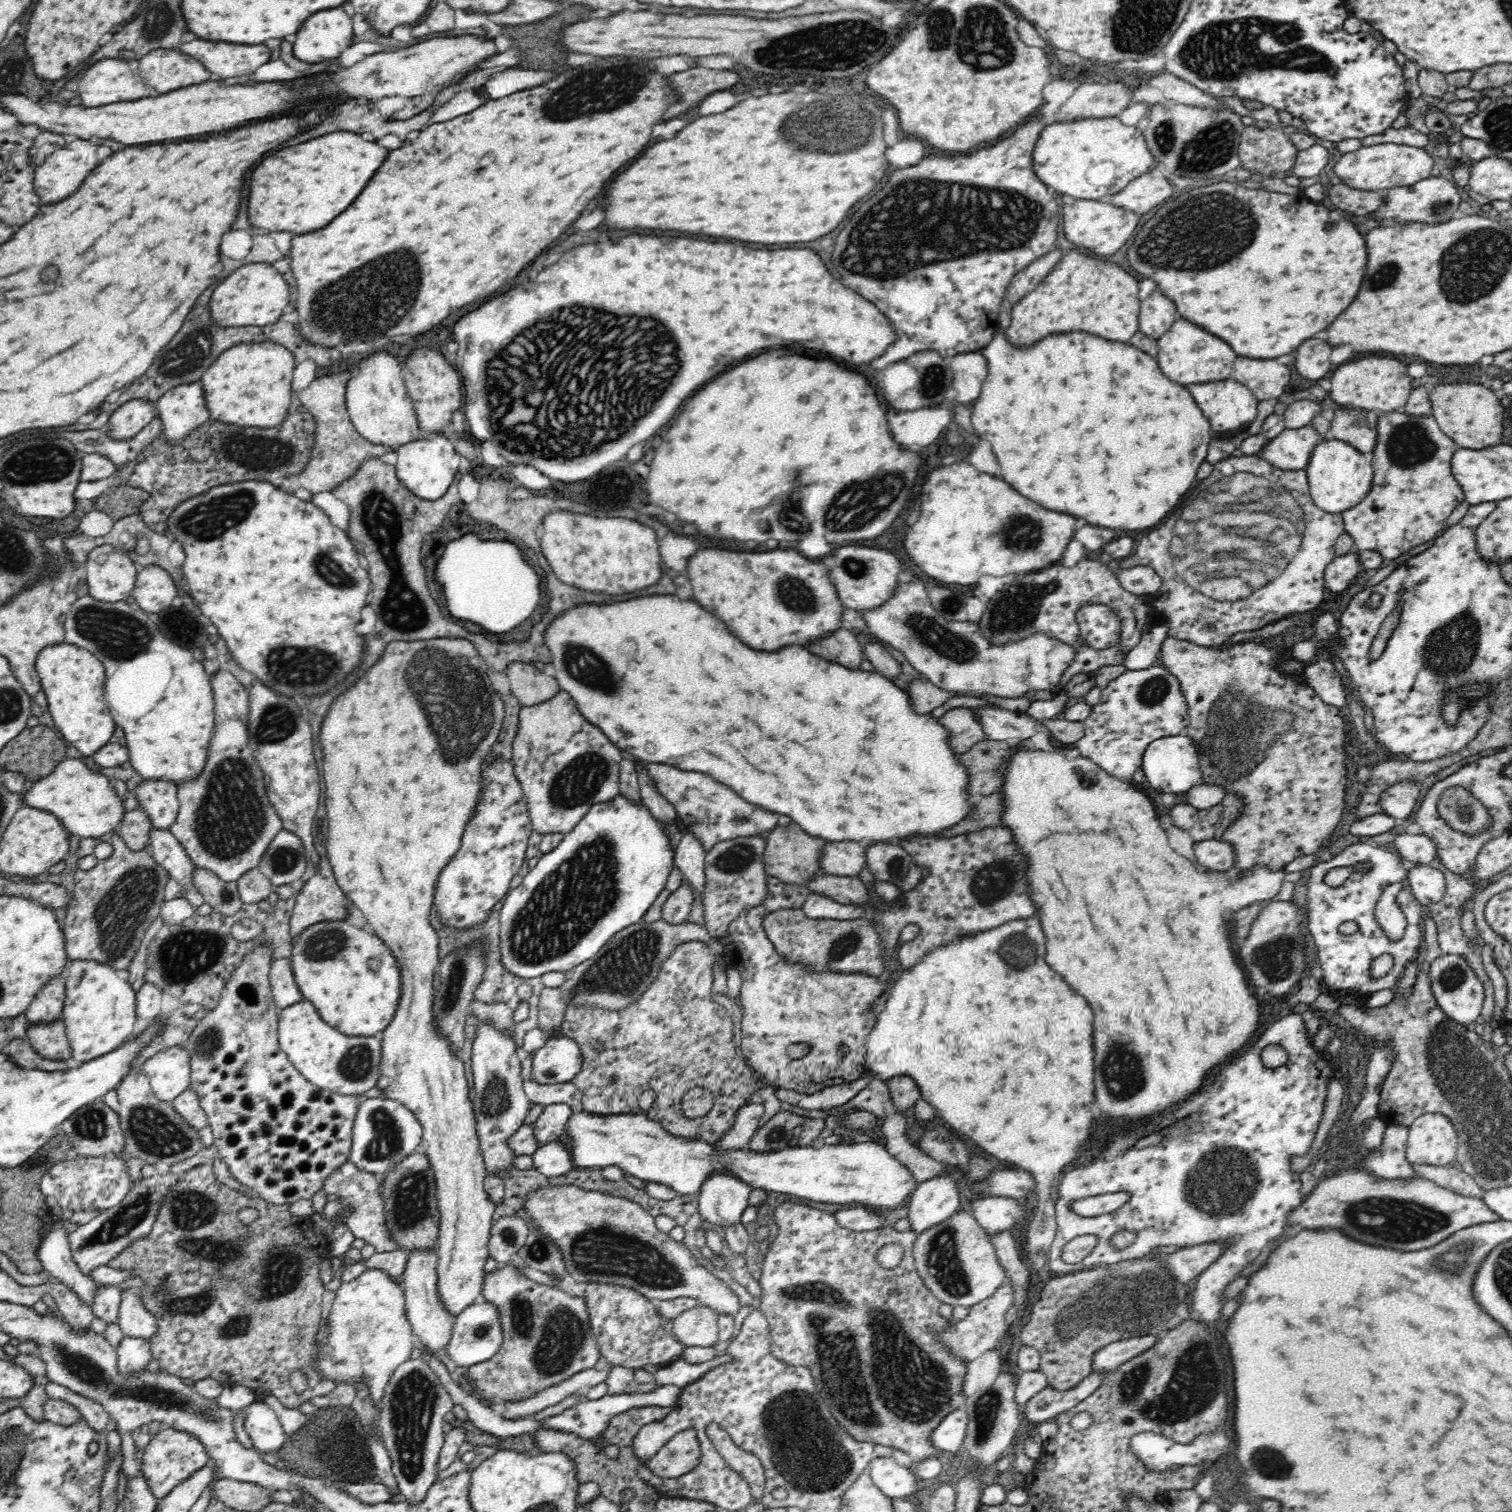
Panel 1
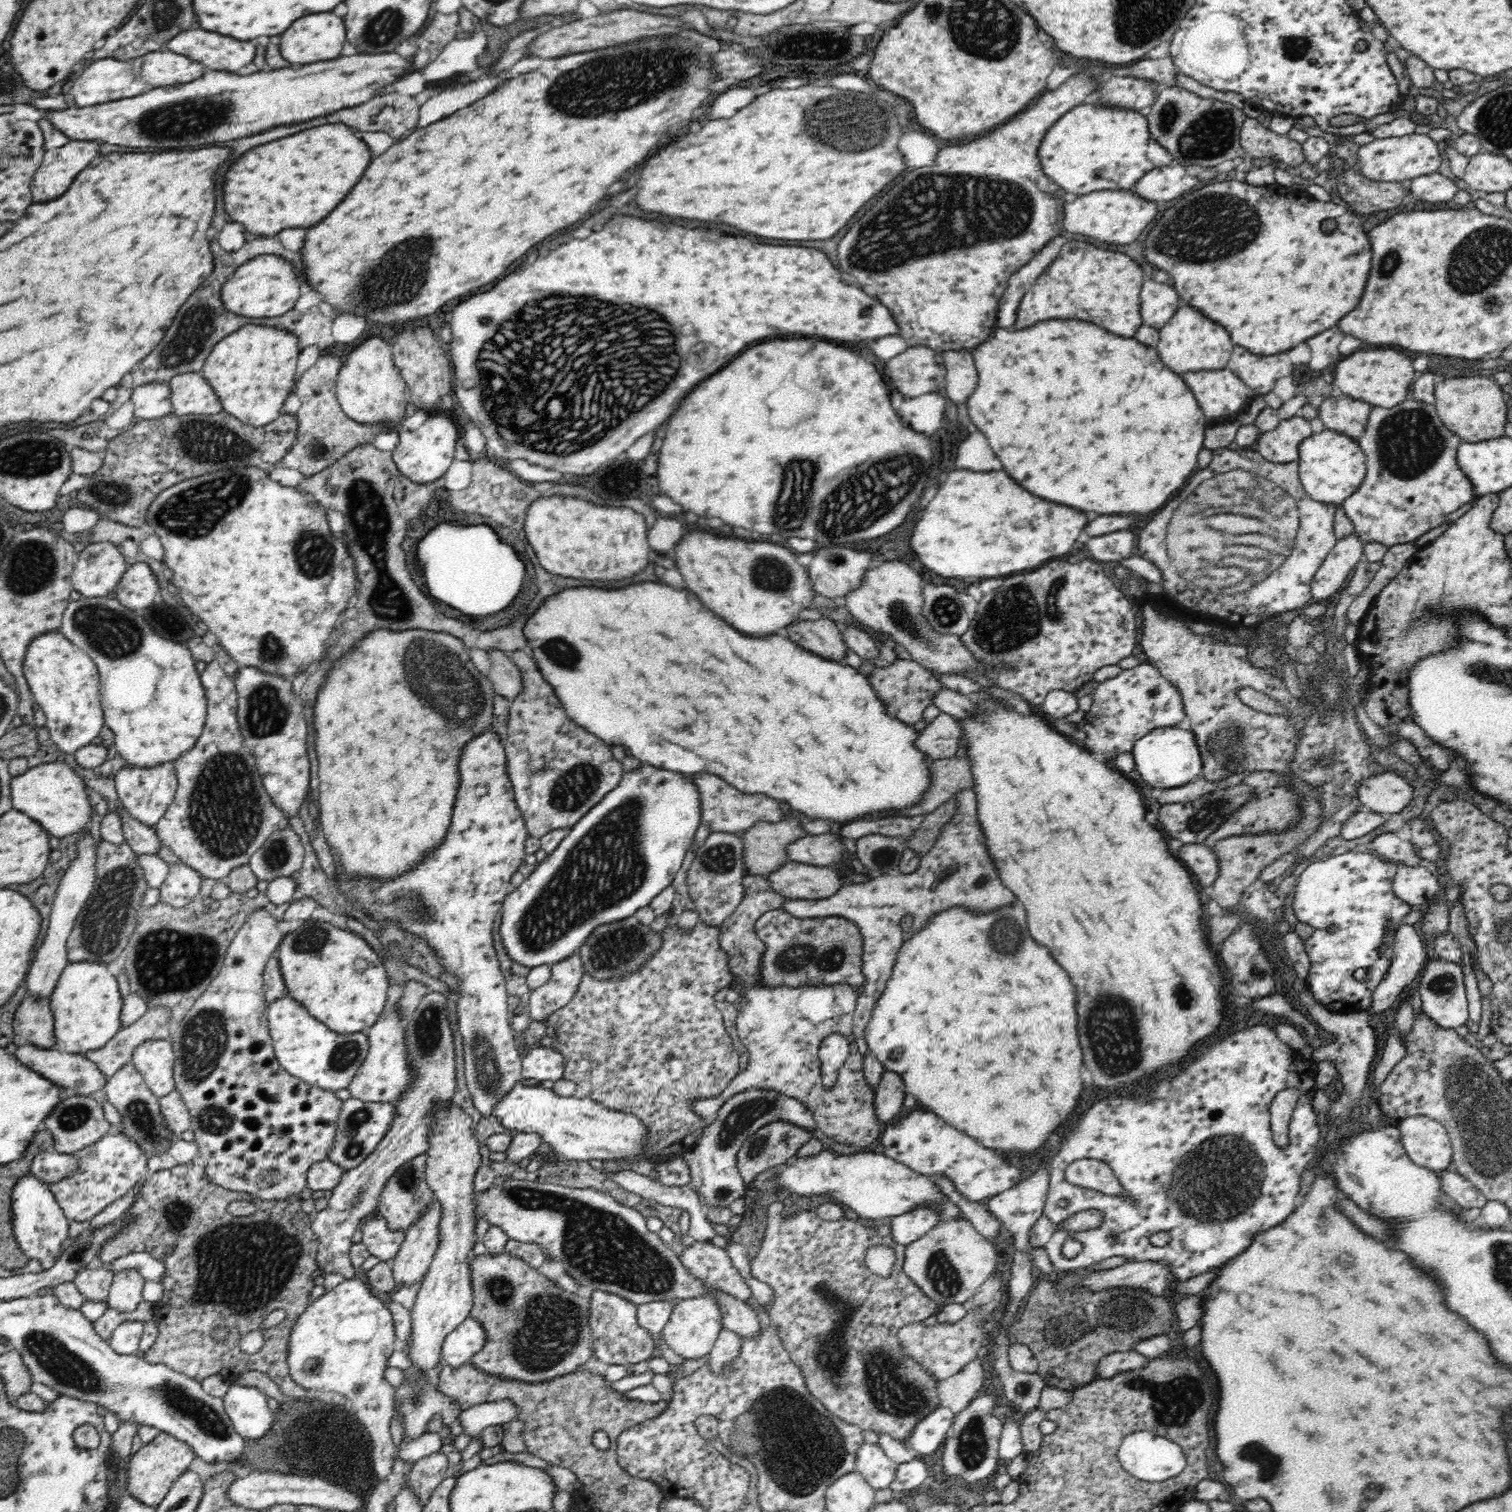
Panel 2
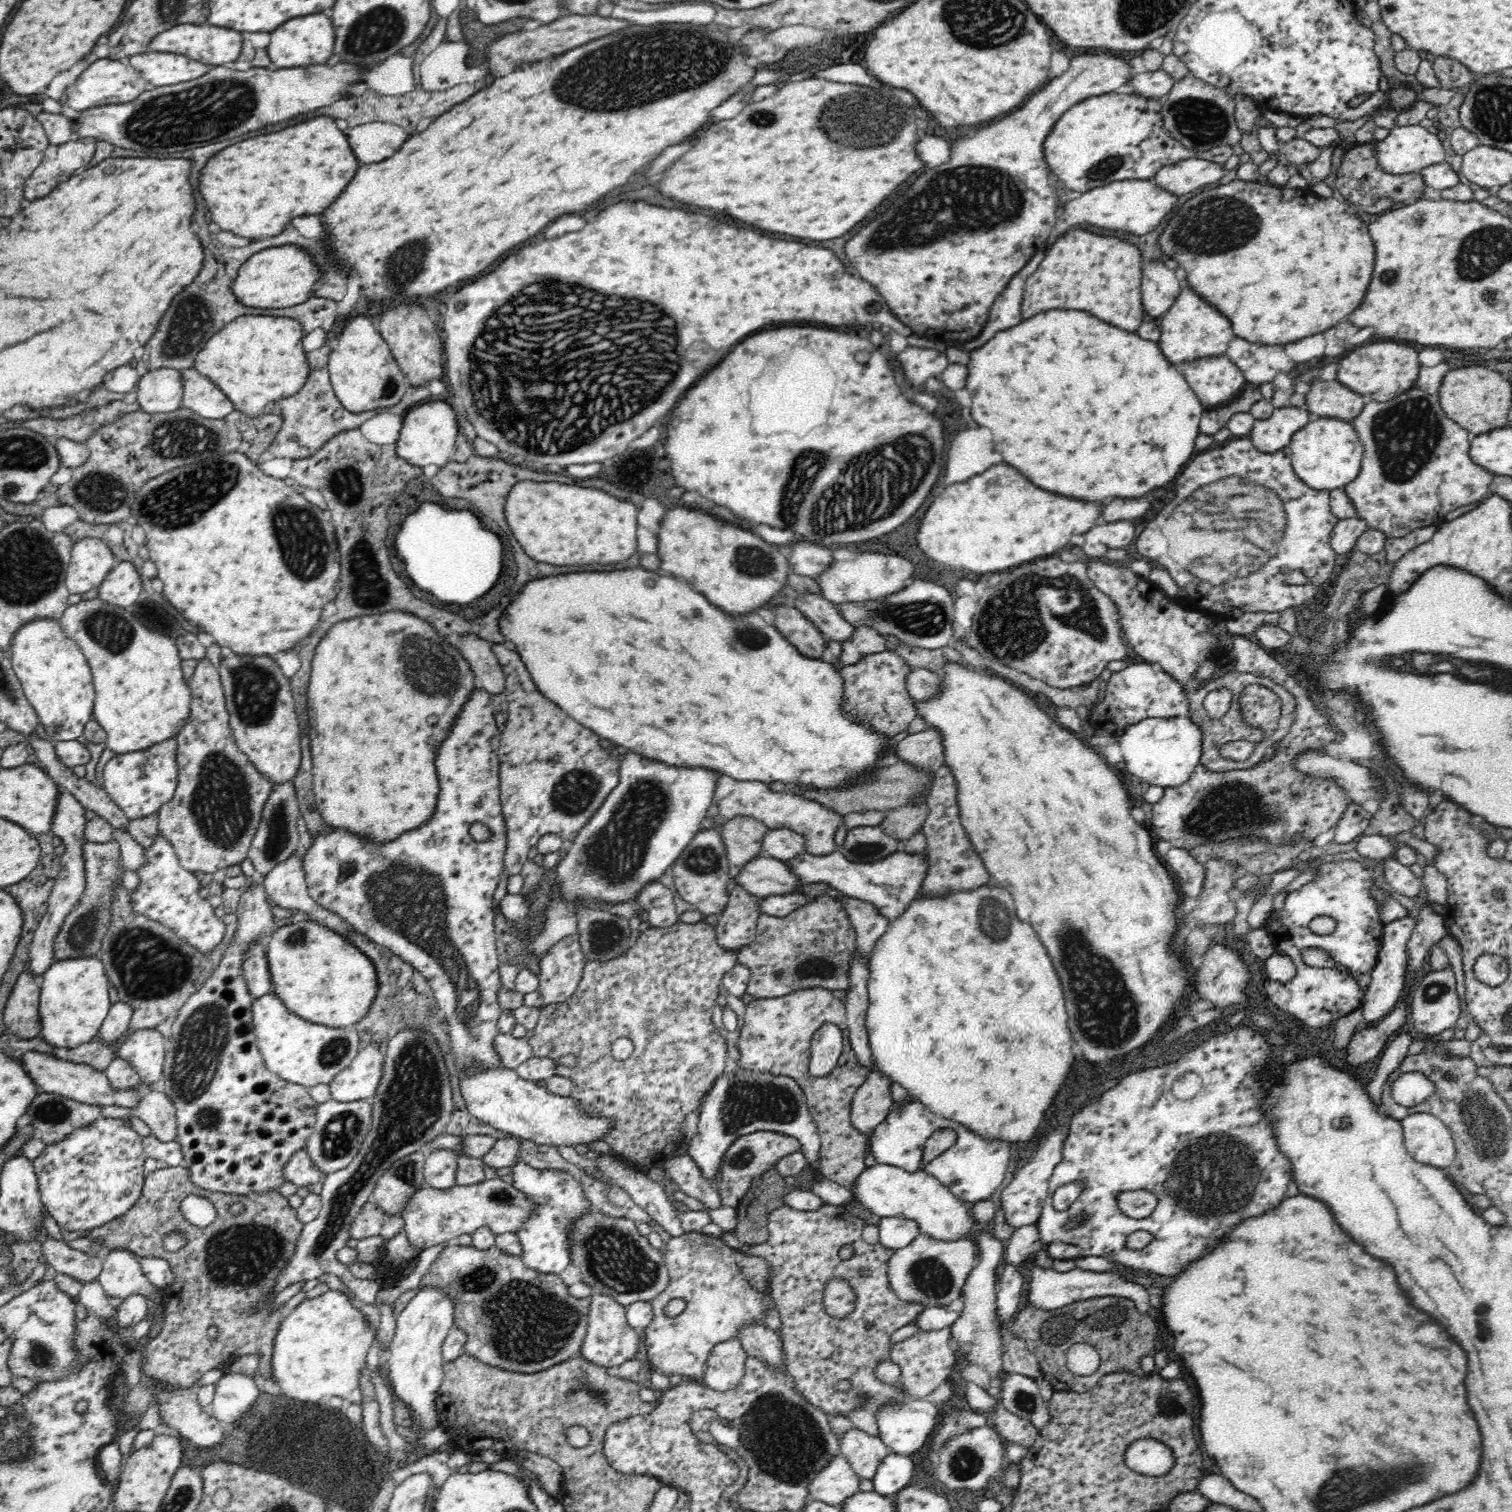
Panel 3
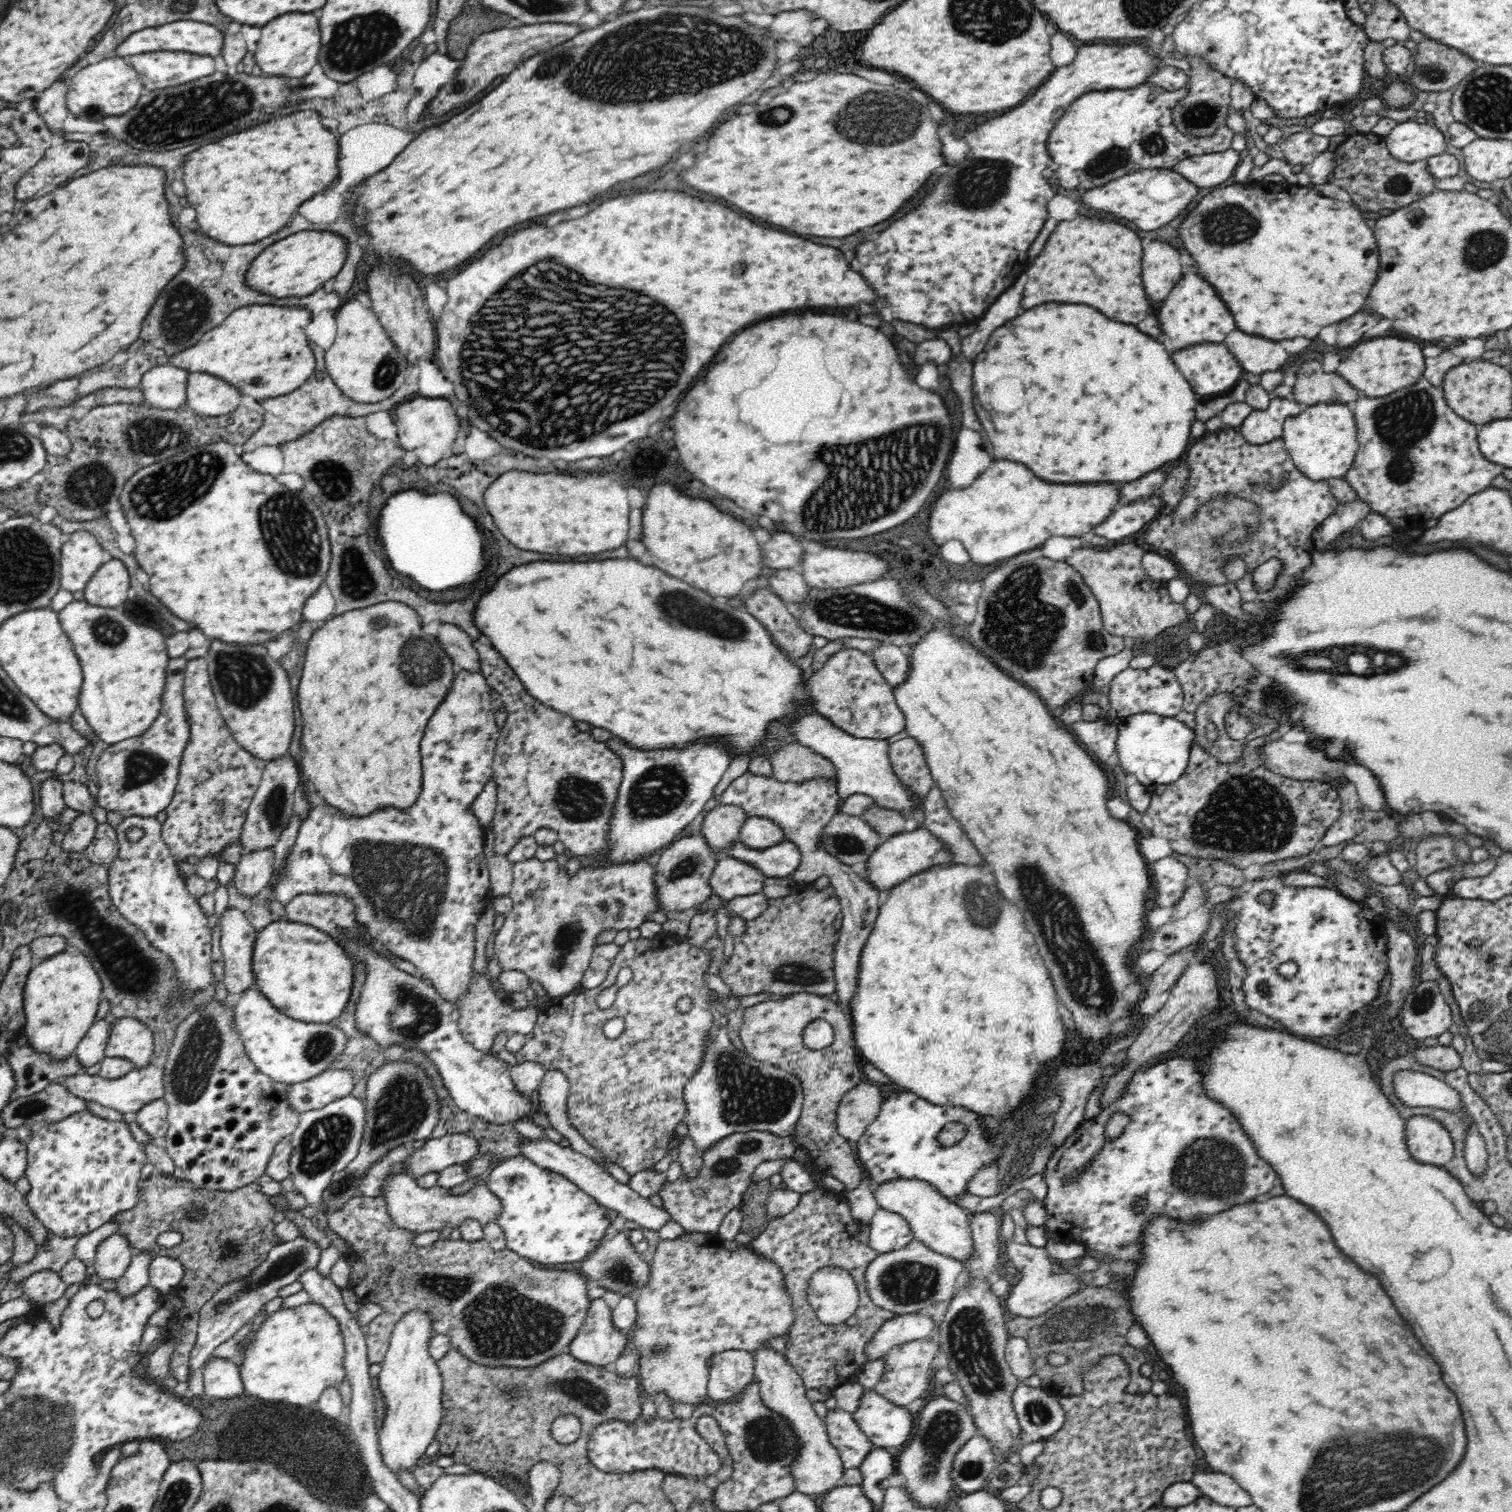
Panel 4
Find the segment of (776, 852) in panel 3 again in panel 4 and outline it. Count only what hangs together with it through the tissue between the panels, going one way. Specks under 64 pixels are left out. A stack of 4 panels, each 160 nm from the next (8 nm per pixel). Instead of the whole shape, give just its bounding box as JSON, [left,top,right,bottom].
[740,815,785,848]

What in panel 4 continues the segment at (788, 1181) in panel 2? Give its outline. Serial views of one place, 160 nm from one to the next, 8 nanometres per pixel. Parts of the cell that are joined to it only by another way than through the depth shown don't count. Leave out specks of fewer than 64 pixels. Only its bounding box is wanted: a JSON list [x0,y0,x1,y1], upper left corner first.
[875,1180,974,1264]

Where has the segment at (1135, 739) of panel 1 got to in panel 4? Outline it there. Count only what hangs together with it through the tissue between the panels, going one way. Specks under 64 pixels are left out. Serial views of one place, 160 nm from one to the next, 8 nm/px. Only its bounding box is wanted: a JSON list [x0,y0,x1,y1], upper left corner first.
[1109,662,1184,718]

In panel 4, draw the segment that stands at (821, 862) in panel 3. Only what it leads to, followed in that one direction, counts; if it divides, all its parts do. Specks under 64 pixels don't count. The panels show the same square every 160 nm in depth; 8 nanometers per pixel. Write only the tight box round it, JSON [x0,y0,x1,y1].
[714,826,953,892]

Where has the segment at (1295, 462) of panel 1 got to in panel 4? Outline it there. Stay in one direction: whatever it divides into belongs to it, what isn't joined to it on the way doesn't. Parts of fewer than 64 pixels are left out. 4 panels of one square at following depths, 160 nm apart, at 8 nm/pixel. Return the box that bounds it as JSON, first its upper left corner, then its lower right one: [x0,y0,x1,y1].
[1238,397,1305,444]

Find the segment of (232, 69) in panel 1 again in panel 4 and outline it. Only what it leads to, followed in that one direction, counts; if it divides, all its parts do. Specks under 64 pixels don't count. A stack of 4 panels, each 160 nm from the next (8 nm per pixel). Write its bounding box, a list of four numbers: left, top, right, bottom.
[114,20,224,58]

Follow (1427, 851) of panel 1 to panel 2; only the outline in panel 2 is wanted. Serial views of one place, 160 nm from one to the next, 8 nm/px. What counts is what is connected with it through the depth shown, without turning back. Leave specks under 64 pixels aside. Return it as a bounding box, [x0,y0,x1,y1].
[1370,833,1420,864]

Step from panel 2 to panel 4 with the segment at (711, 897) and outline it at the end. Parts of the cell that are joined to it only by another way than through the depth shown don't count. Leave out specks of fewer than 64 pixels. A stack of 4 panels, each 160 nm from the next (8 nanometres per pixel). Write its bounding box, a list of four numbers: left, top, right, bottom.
[654,834,719,914]

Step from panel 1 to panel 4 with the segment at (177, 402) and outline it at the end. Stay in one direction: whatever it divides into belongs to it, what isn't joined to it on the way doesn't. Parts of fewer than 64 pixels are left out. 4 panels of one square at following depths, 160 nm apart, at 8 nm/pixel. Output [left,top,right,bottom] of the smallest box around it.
[186,372,242,416]

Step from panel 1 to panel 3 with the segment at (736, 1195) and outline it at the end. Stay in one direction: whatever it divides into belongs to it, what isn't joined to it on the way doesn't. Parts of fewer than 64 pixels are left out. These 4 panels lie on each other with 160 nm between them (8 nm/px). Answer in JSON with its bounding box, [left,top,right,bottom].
[687,1064,820,1184]

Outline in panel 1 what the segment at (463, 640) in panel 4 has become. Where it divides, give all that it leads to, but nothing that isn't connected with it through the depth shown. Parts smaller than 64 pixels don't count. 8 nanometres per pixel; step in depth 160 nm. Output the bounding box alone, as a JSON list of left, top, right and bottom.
[506,661,561,707]

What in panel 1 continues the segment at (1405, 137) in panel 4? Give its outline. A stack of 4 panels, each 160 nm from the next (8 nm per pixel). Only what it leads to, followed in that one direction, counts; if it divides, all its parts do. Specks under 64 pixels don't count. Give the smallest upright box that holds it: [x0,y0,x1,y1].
[1334,143,1434,190]

